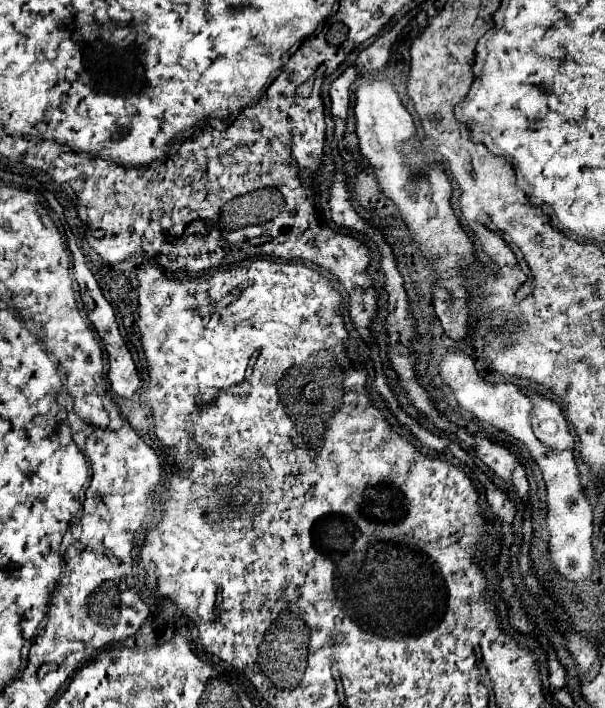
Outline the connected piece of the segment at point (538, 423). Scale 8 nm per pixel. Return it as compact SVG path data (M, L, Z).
M521 389L521 393L525 393L533 403L531 425L533 425L537 439L543 445L557 449L557 451L573 449L575 439L569 431L569 425L567 425L567 419L563 417L561 407L557 403L553 403L551 399L545 399L535 389Z

